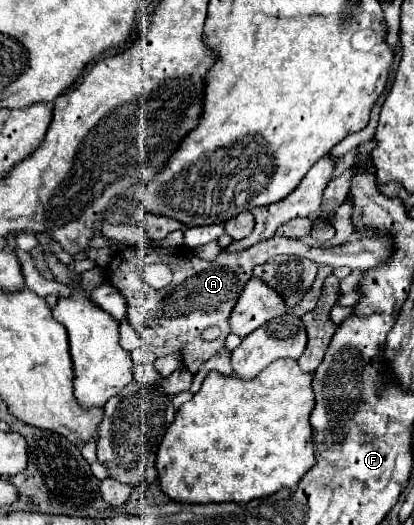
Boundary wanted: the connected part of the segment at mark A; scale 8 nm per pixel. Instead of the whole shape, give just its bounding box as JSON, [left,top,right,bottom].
[106,235,392,373]

